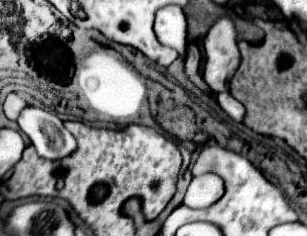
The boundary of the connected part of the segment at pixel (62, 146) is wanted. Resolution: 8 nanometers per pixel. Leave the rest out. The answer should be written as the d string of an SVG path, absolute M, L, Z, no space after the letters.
M27 106L21 112L17 124L35 146L37 156L43 160L61 160L73 154L73 150L77 148L75 138L65 130L57 114L49 110Z

